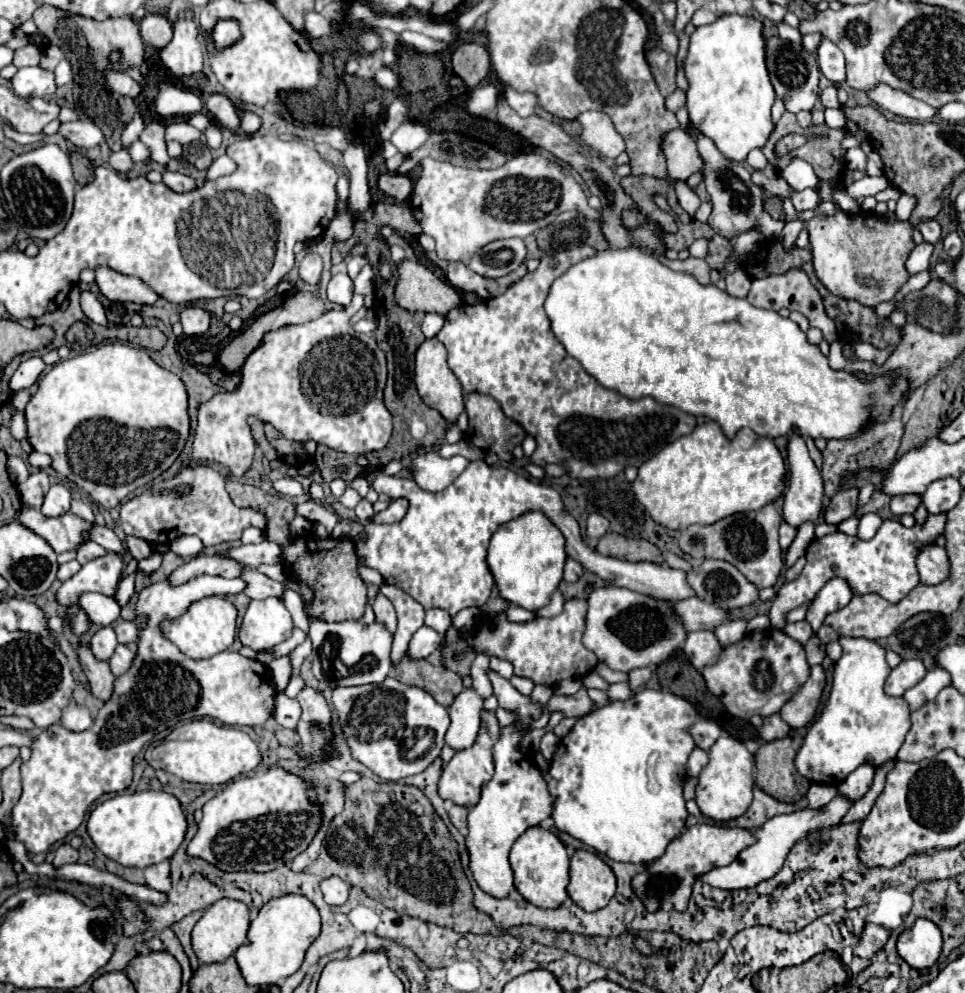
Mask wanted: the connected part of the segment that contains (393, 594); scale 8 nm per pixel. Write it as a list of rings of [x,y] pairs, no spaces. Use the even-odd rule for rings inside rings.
[[[380,585],[380,593],[386,595],[398,615],[398,629],[394,633],[394,645],[392,645],[392,667],[400,663],[402,655],[408,649],[408,641],[410,637],[424,625],[424,607],[420,603],[416,603],[410,595],[406,595],[402,589],[394,587],[394,585]]]

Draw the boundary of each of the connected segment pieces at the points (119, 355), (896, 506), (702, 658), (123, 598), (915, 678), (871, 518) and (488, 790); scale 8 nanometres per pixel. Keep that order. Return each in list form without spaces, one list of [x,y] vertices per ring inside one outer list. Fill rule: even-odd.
[[[118,341],[91,346],[86,352],[78,355],[78,357],[72,357],[72,359],[66,359],[66,361],[56,363],[46,375],[42,375],[40,385],[38,385],[38,391],[34,393],[34,397],[26,405],[24,415],[26,415],[26,425],[28,425],[28,441],[30,441],[32,449],[38,451],[38,453],[50,455],[50,459],[52,459],[50,467],[56,473],[60,473],[62,477],[66,477],[68,481],[76,483],[80,489],[84,489],[104,509],[112,509],[112,507],[120,505],[120,501],[128,493],[134,493],[134,491],[142,489],[144,485],[148,485],[150,481],[154,481],[156,477],[160,477],[176,461],[176,457],[182,453],[182,449],[184,449],[184,445],[188,441],[188,435],[190,435],[188,395],[186,395],[186,387],[184,387],[182,379],[178,375],[174,375],[172,371],[162,369],[160,365],[156,365],[144,349]]]
[[[900,495],[900,497],[892,497],[890,511],[892,511],[892,515],[900,517],[904,513],[914,513],[918,505],[920,505],[920,497],[918,495]]]
[[[696,631],[696,633],[688,633],[684,655],[700,671],[704,665],[712,665],[712,661],[720,657],[720,649],[722,647],[712,631]]]
[[[132,573],[130,577],[126,577],[126,579],[120,581],[118,593],[116,593],[116,603],[118,603],[120,607],[124,607],[124,605],[130,601],[132,595],[134,595],[134,573]]]
[[[906,659],[896,669],[892,669],[884,685],[884,691],[890,697],[902,697],[904,691],[916,685],[920,679],[924,679],[924,675],[926,675],[926,667],[922,665],[920,659]]]
[[[868,513],[860,517],[860,525],[858,525],[858,537],[860,539],[872,539],[876,535],[876,531],[880,529],[882,519],[876,513]]]
[[[514,725],[502,729],[502,735],[494,745],[494,777],[482,787],[480,801],[468,813],[466,849],[470,857],[470,871],[478,887],[496,899],[504,899],[514,891],[512,869],[508,863],[510,847],[526,829],[536,827],[550,817],[554,801],[540,769],[530,757],[516,749],[522,735],[524,731],[518,731]]]

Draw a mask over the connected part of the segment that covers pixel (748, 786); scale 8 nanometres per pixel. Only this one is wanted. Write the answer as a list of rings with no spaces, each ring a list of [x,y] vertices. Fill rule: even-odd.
[[[722,735],[712,749],[708,751],[708,765],[700,773],[700,783],[696,787],[696,803],[704,817],[710,817],[718,823],[736,819],[746,813],[752,803],[754,789],[754,757],[750,751],[730,735]]]

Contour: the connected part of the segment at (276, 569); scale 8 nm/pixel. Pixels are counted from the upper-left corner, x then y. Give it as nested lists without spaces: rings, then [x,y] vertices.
[[[258,565],[256,567],[260,573],[264,573],[266,577],[274,579],[274,581],[284,581],[286,579],[286,573],[284,573],[284,565]]]

